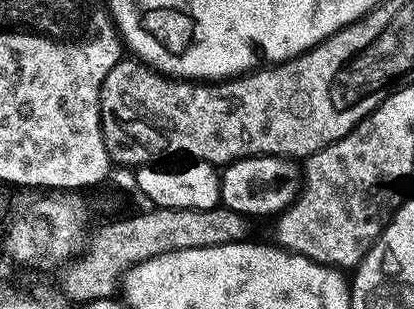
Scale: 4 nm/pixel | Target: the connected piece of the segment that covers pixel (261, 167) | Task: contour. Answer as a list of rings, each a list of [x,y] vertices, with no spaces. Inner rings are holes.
[[[245,157],[239,161],[234,161],[231,165],[225,166],[221,170],[222,178],[222,200],[221,204],[227,209],[244,213],[251,219],[257,217],[270,217],[286,209],[300,192],[300,173],[294,170],[295,162],[285,157]]]

